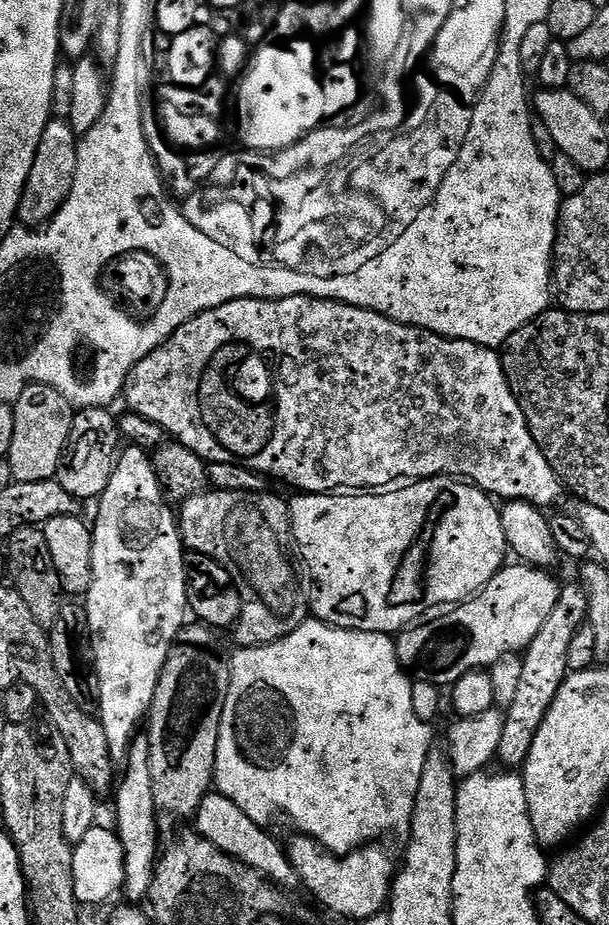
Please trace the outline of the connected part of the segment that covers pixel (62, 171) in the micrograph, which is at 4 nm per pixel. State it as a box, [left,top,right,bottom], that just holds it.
[18,118,78,226]

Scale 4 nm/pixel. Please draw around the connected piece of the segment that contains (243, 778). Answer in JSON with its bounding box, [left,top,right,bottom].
[215,618,434,858]

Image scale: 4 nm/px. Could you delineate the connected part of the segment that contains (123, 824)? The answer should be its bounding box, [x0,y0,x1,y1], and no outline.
[116,733,158,904]

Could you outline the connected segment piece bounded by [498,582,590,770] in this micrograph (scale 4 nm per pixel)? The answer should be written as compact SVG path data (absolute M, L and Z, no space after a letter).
M565 583L560 590L558 606L554 606L550 618L546 618L546 626L542 626L542 630L538 630L538 638L534 638L534 642L523 653L524 666L518 686L518 698L514 698L514 702L507 707L507 720L498 755L499 763L504 763L501 765L505 769L516 770L527 763L538 730L555 699L558 698L558 692L562 690L564 679L568 677L570 644L574 642L576 632L584 627L588 619L589 603L590 601L579 583Z

